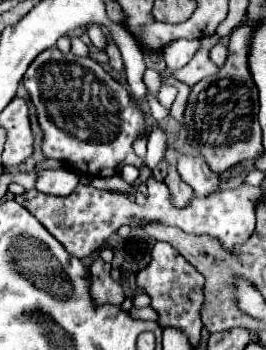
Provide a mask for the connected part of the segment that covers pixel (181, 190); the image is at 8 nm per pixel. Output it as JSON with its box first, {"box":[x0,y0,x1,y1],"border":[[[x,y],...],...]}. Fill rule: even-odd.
{"box":[166,148,192,208],"border":[[[170,148],[168,150],[168,154],[166,154],[166,158],[170,160],[170,170],[168,170],[168,176],[166,176],[166,184],[168,184],[168,188],[170,188],[170,192],[172,192],[172,204],[174,206],[178,206],[178,208],[184,208],[184,206],[188,206],[190,204],[190,200],[192,200],[192,188],[188,186],[188,184],[184,184],[182,182],[182,178],[180,178],[180,174],[176,172],[176,158],[178,158],[180,154],[174,150],[174,148]]]}

